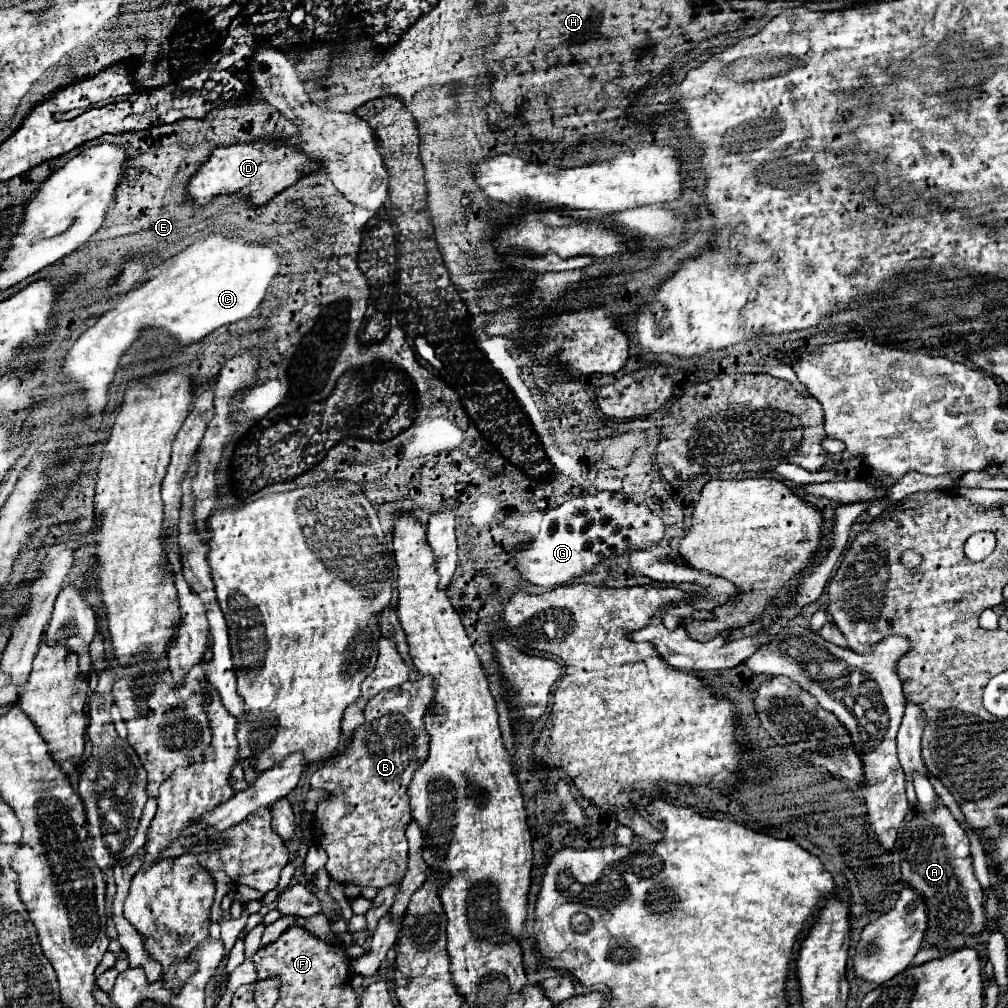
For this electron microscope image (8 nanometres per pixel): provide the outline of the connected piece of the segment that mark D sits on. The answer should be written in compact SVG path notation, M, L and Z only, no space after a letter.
M257 140L253 144L233 144L233 146L219 146L213 150L211 158L199 168L195 176L191 176L185 188L185 200L193 202L195 206L207 206L213 198L223 194L239 194L241 198L251 198L251 206L267 204L275 194L285 190L287 186L295 184L297 178L305 172L319 170L317 162L311 162L299 148L285 146L281 142L265 142Z

